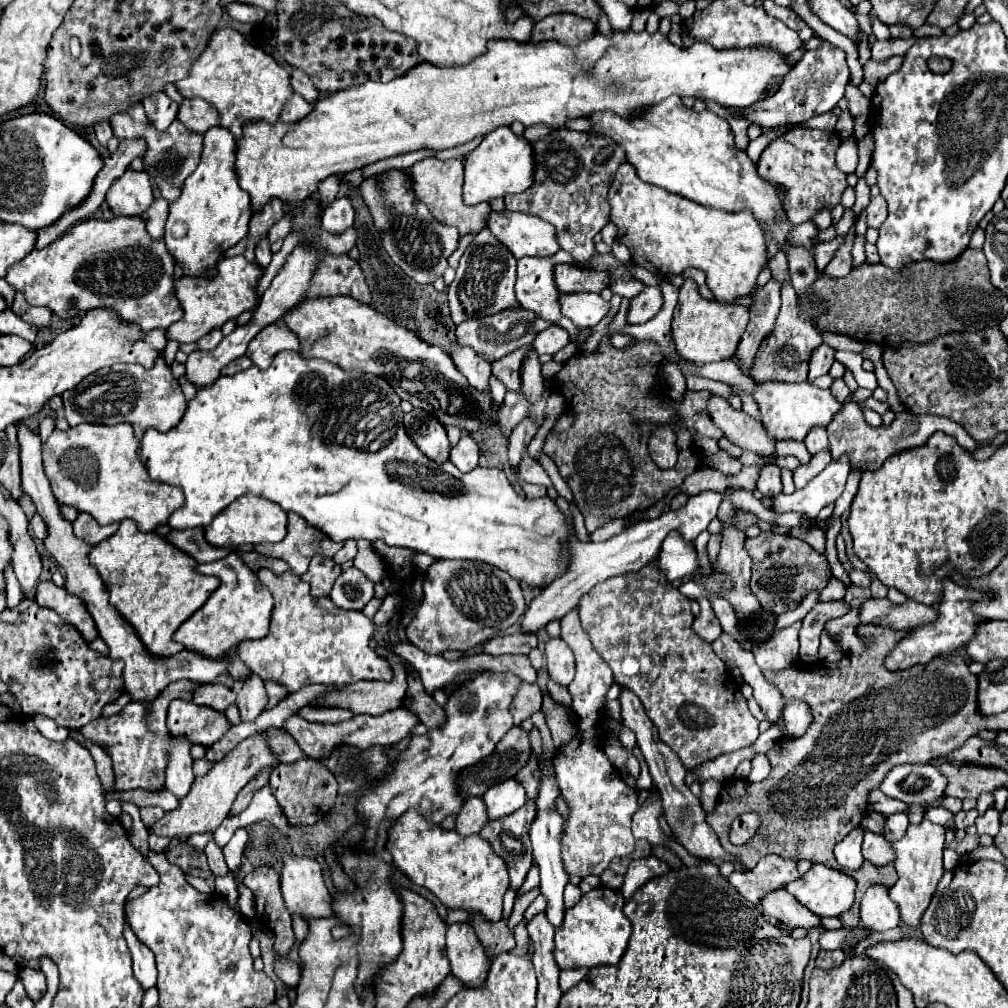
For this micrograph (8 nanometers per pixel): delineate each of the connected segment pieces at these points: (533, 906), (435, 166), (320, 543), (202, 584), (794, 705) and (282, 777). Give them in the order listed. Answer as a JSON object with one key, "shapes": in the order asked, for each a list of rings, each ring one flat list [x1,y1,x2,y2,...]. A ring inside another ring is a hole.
{"shapes":[[[538,895,536,899,534,899,534,903,530,903,530,907,526,909,526,913,524,913,524,917,526,917,526,921,530,921,538,911,544,911,546,909,546,899,543,895]],[[424,159,410,167,410,175,414,179,414,193,422,203,428,205,434,219,440,219,444,225,454,225,460,231,460,237,464,235,476,235,486,227,488,213,492,211,490,203,468,207,462,201,462,159,450,159,450,161,438,161,438,159],[460,181,460,187,458,187]],[[288,513,288,535,284,537,284,543,256,545,256,551,262,555,284,559,296,575,302,575,316,553,324,557,332,557,340,547,342,543,334,543,332,539,326,539,322,531,310,527,300,515]],[[132,519,120,523,120,529,90,551,90,563,98,569,110,591,110,603,130,619,130,625,140,635,146,649,154,655,174,655,184,647,174,643,172,633,196,611,220,585,218,577,200,575,196,561,180,551,158,533,138,531]],[[790,701,782,711,782,719,784,719,784,735,794,739,808,729,808,725,812,723,812,713,804,701]],[[304,757,294,765,276,765,270,773,270,789,292,825,314,825,330,811,338,795,334,775,310,757]]]}

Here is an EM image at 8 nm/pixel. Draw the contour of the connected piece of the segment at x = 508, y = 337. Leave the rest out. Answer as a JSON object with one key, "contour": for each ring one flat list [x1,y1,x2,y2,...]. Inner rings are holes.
{"contour":[[520,307,518,311,500,311,498,315,490,315,484,319,464,321,456,327,456,339,462,345,470,345,478,355,482,355,486,361,492,363,492,361,512,353,514,349,518,349,522,345,530,345,534,341,534,337,550,325,552,323,538,319,538,315,534,315,534,311,526,311]]}

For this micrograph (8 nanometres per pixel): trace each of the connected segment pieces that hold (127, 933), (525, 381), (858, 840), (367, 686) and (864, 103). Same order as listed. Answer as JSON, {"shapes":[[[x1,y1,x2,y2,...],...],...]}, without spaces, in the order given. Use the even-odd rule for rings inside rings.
{"shapes":[[[128,921,124,923,124,939,128,943,128,949,132,953,134,961,134,975,140,981,142,989,150,989,156,985,156,965,154,965,154,953,146,949,144,943,138,943,138,937,128,927]],[[532,351,524,363,522,363,522,391,526,393,526,397,530,401,540,399,544,385,542,385,542,373,540,373,540,363,538,363,538,355,536,351]],[[856,827,852,833,848,833,840,845,834,847,834,855,840,867,848,867,848,869,858,869,864,861,862,853,860,853,860,845,862,845,862,837,864,837,864,829]],[[377,646,375,651,381,657,384,657,387,661,390,661,392,669,394,669,394,677,390,683,382,683,382,681,362,681,362,683,352,683,352,685,346,685,346,687,340,687,340,691,332,691,324,697,318,697,318,703,320,705,326,705,326,707,346,707,346,709,352,709,356,715,360,713,368,713,368,715,382,715,384,711,390,711,390,709,396,709,400,707,400,701,402,697,406,695,406,687,408,687,408,663,404,659,400,659,394,651,391,651,387,646]],[[850,81,846,86,845,97,848,101,848,110,853,117,870,114,871,98,864,96]]]}

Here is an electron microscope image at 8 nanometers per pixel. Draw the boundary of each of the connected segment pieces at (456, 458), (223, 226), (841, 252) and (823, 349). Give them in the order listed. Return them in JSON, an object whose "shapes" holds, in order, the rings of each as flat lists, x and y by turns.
{"shapes":[[[464,435,458,445,450,451,450,461,462,471,462,473,468,473,472,471,474,467,478,467,478,445,476,441,470,437,470,435]],[[216,125,204,135,204,151,200,157,200,163,196,171,184,181,182,195,170,205,170,215,166,221,166,247,174,255,174,259,182,265,184,275,204,275,208,269,214,269,214,265,222,259,222,251,236,245,240,239,248,233,248,221,252,217,252,205,250,195,238,185,238,177,234,171,236,163,236,139,226,131,224,127]],[[848,239,844,245,840,245,834,259,826,265,824,273,828,273,830,277,836,277,836,279,848,275,852,269,852,253,850,251,852,251,852,239]],[[820,345,812,351,810,365,808,365,808,381,812,383,816,377,830,371,830,365,834,363,834,349,828,345]]]}

